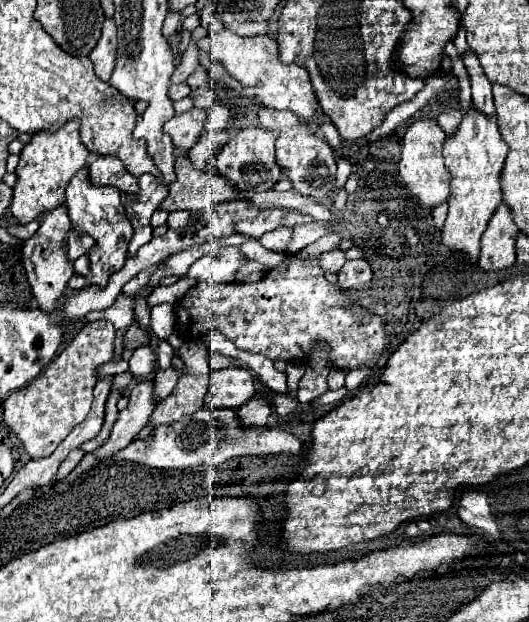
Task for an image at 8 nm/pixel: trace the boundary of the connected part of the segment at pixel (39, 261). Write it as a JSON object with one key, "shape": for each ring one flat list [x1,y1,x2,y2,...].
{"shape":[[60,206,58,210,52,210,42,216,42,226,36,236,22,242,22,262,26,264,24,268,28,274,28,282,32,286,34,298,38,300,38,306,44,312,56,312,58,300,64,296,66,284,74,276,74,266,70,264,66,254,66,234,70,232,70,228,72,224,68,212,64,206]]}

